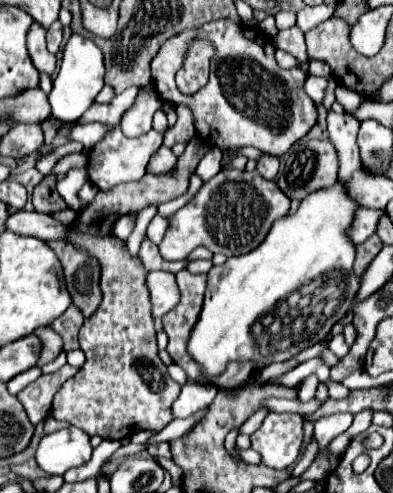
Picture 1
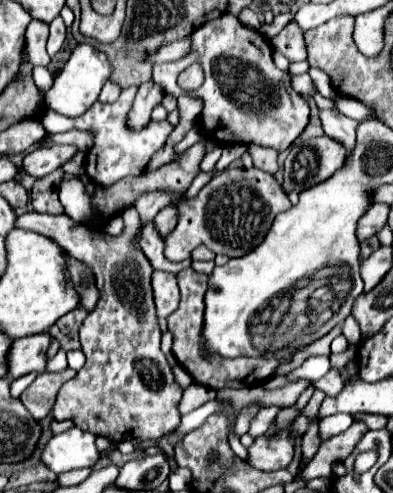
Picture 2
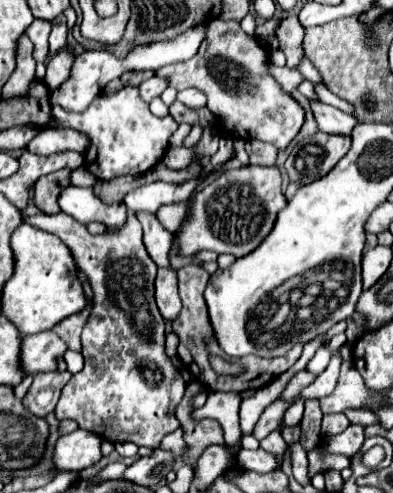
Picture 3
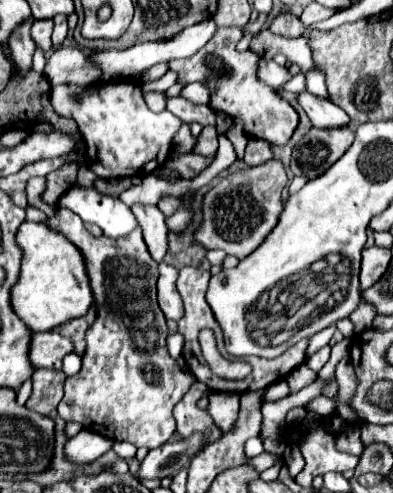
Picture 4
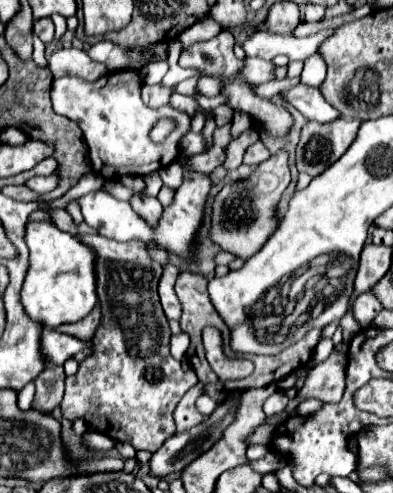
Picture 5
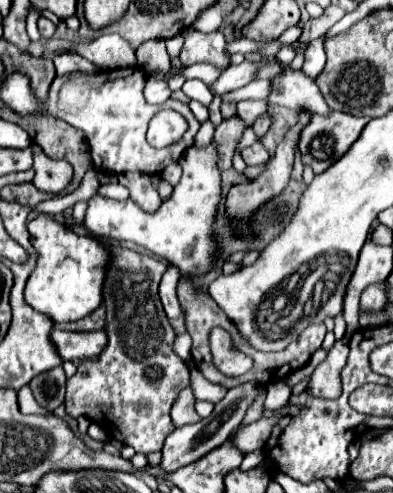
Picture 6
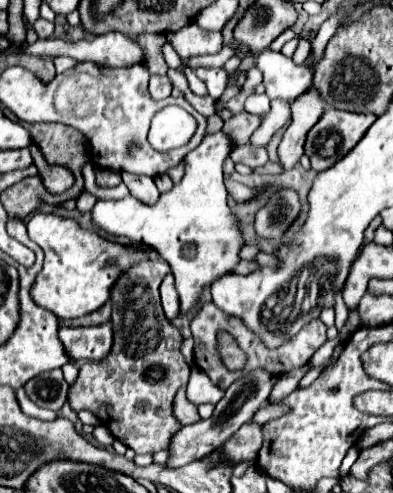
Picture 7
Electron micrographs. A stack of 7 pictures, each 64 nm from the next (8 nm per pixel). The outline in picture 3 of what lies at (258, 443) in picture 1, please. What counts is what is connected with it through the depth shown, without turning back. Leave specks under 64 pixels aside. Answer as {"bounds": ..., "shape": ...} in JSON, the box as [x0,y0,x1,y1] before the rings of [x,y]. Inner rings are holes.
{"bounds":[238,448,276,474],"shape":[[[258,448],[258,450],[242,450],[238,454],[238,464],[244,470],[254,470],[260,474],[272,472],[276,468],[276,458],[272,454],[268,454],[266,450]]]}

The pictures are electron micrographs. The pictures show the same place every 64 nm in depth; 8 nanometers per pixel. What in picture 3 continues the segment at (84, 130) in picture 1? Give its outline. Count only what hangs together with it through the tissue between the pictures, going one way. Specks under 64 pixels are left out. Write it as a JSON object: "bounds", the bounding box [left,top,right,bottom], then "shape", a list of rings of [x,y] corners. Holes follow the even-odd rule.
{"bounds":[26,128,88,154],"shape":[[[46,128],[40,130],[28,144],[26,148],[32,154],[56,154],[56,152],[66,152],[66,150],[76,150],[84,154],[88,150],[88,138],[72,128]]]}

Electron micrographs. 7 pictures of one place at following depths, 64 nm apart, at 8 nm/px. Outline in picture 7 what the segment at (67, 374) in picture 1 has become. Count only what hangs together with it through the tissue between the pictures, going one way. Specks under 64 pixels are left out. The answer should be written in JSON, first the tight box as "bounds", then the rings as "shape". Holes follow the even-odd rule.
{"bounds":[24,370,68,412],"shape":[[[50,370],[28,380],[24,390],[34,404],[54,412],[58,412],[68,398],[68,384],[62,376],[62,370]]]}

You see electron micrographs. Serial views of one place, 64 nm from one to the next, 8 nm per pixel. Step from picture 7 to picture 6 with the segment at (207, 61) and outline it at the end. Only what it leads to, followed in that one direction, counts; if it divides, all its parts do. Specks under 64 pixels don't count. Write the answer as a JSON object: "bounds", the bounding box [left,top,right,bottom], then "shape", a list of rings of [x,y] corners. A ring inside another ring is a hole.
{"bounds":[228,38,258,56],"shape":[[[238,38],[234,42],[228,42],[228,56],[240,52],[240,54],[248,54],[248,52],[254,52],[258,50],[258,44],[252,42],[252,40],[246,40],[246,38]]]}

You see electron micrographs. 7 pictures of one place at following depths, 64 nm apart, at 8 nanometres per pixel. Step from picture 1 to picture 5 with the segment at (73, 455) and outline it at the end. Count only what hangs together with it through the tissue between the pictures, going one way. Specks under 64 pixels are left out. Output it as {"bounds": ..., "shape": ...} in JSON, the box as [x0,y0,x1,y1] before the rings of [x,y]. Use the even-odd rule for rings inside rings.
{"bounds":[84,432,116,452],"shape":[[[86,432],[86,434],[84,434],[84,442],[86,442],[86,446],[88,446],[90,450],[96,450],[96,452],[100,452],[100,450],[110,450],[110,448],[114,448],[114,444],[116,444],[110,436],[104,436],[104,434],[100,434],[100,432]]]}

